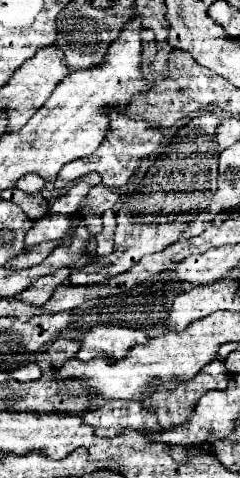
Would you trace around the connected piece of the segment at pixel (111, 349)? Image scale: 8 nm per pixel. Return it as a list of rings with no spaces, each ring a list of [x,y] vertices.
[[[101,324],[93,326],[85,338],[83,346],[79,348],[79,360],[91,360],[99,354],[107,354],[111,358],[123,358],[123,354],[135,346],[135,344],[145,344],[149,338],[133,328],[125,326],[113,326],[113,324]]]

